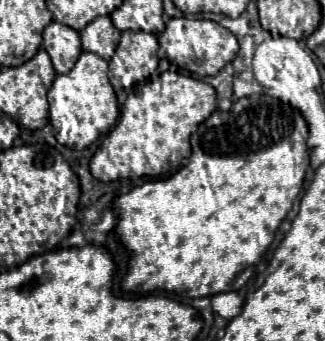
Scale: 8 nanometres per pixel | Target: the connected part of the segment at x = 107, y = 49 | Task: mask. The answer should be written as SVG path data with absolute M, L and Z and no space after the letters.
M100 16L92 20L84 30L80 30L82 36L82 50L94 52L104 60L110 60L114 56L114 50L120 42L120 30L112 24L110 16Z

